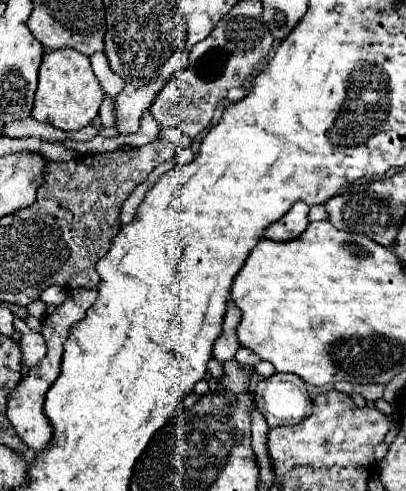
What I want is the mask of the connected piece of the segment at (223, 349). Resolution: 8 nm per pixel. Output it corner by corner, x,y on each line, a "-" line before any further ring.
231,301
227,303
227,315
223,321
223,333
217,337
213,345
213,357
223,365
227,361
233,361
235,351
239,349
239,343
235,339
235,327
239,325
239,311
231,307

